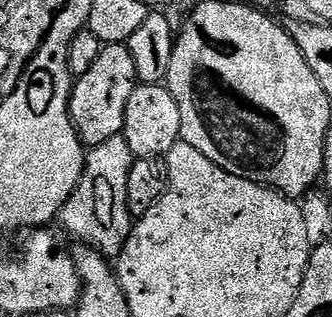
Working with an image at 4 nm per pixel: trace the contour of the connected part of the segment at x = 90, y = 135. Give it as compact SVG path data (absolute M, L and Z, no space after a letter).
M108 44L103 47L94 60L90 72L75 79L72 87L72 98L68 101L68 111L76 131L80 133L80 141L89 147L102 144L124 128L126 104L130 104L130 96L138 85L134 56L130 56L127 45Z

